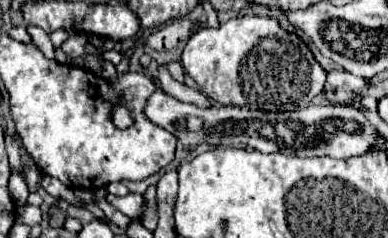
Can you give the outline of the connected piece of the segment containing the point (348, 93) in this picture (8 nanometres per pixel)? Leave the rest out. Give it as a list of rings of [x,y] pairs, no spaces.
[[[332,70],[332,72],[328,72],[328,80],[324,84],[324,92],[322,94],[332,104],[348,104],[348,102],[352,102],[350,106],[360,108],[360,92],[370,82],[372,80],[360,78],[360,76],[352,76],[346,70]]]

